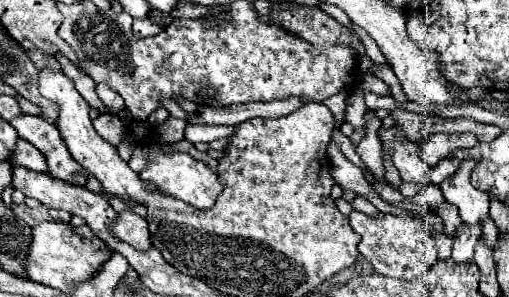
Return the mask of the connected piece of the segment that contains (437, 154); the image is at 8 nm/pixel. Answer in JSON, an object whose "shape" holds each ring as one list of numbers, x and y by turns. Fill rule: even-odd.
{"shape":[[435,133,427,143,421,145,423,149,423,159,433,167,439,163,441,157,449,155,455,149,467,149,477,143,475,133,457,133,457,135,447,135,447,133]]}

